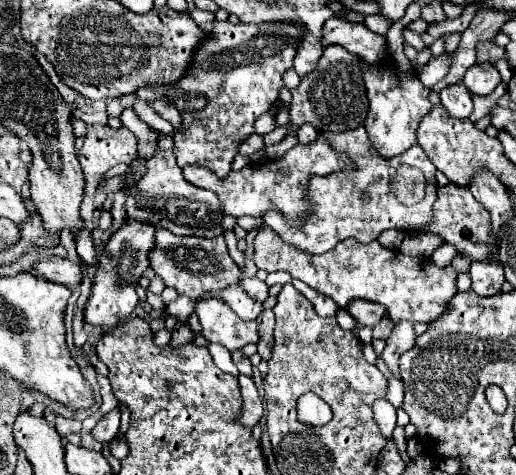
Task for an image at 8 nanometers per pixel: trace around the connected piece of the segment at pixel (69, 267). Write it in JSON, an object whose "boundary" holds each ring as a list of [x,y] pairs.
{"boundary":[[[49,256],[45,260],[35,262],[33,270],[43,276],[45,280],[65,284],[67,288],[73,288],[81,282],[81,266],[59,256]]]}

